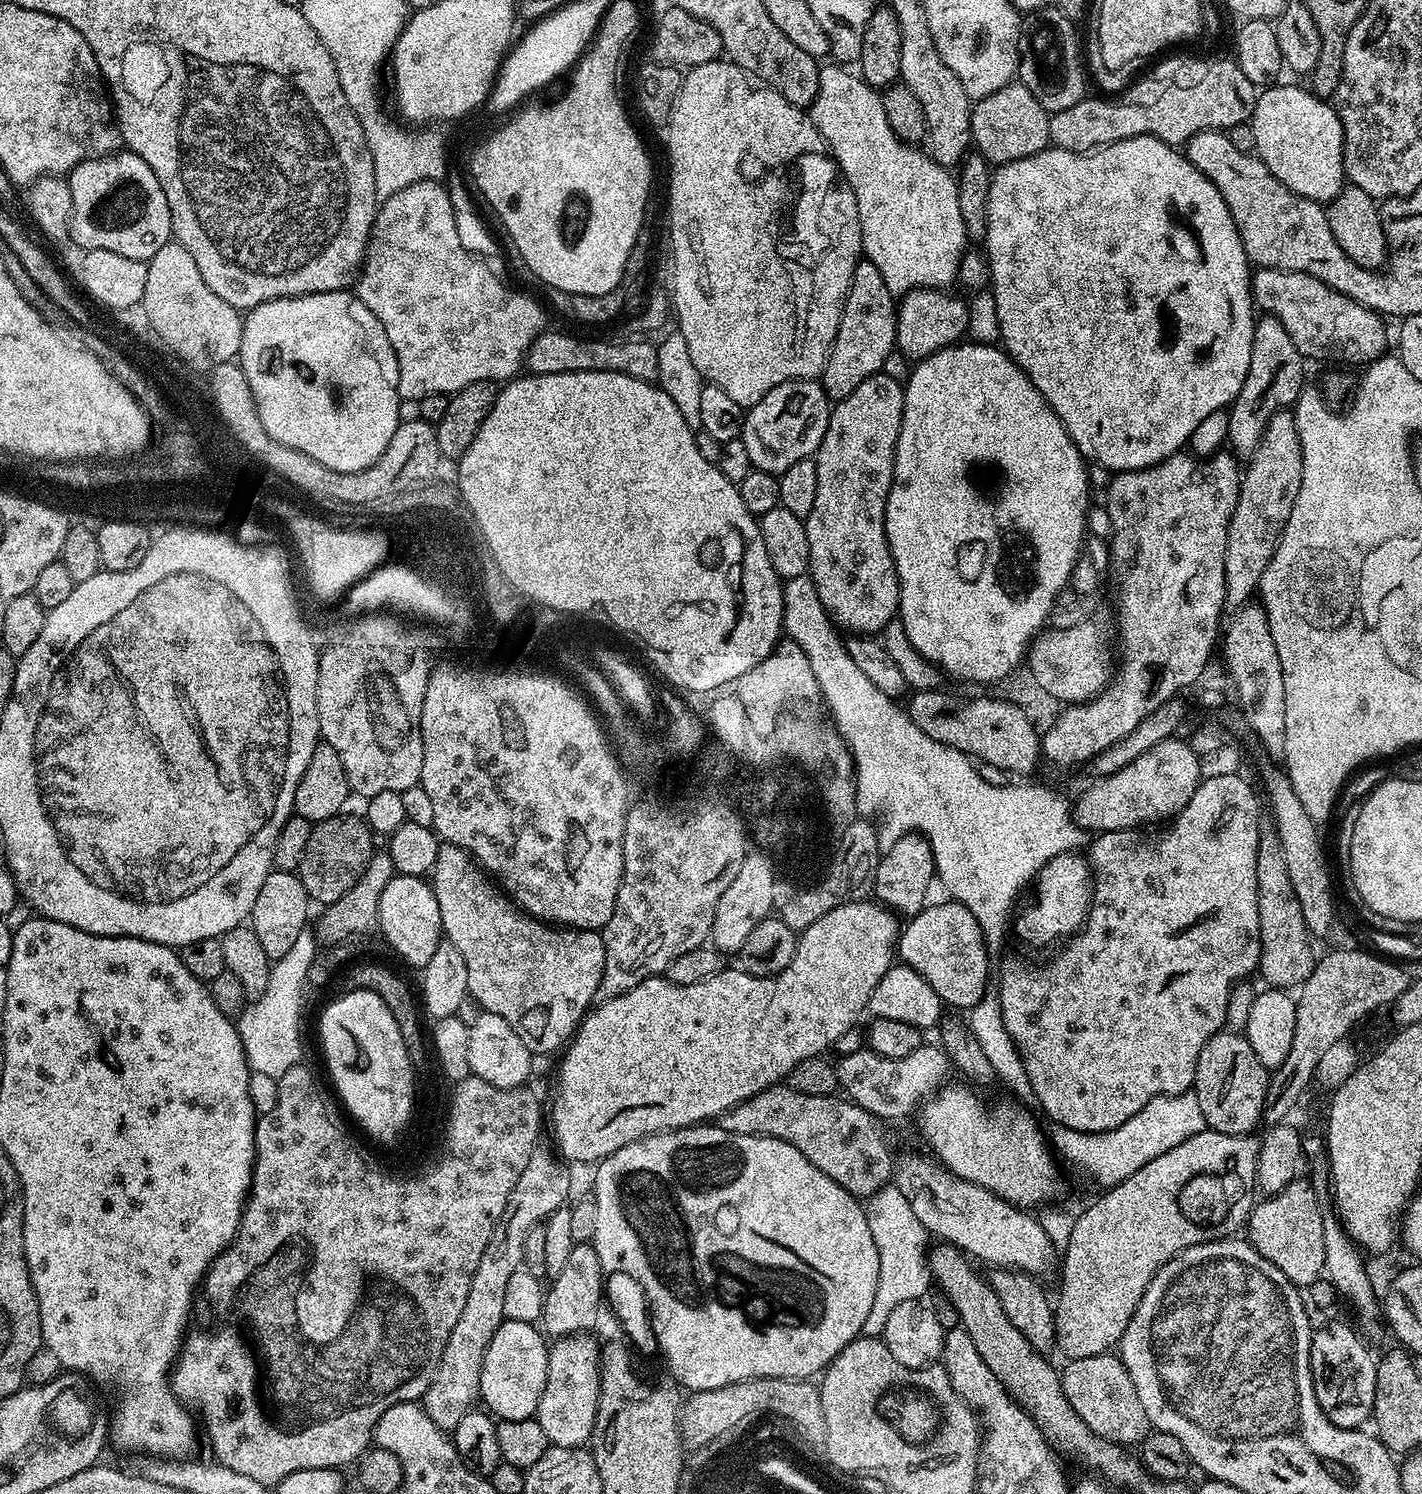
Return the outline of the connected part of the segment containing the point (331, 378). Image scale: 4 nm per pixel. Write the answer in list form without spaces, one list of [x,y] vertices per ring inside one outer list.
[[[355,291],[319,292],[318,294],[287,296],[270,302],[262,302],[257,308],[247,309],[243,321],[242,346],[238,363],[252,391],[258,418],[262,422],[262,426],[266,426],[266,434],[270,434],[270,438],[282,442],[282,446],[290,446],[294,450],[314,458],[314,462],[322,462],[322,466],[330,466],[330,470],[357,472],[374,466],[374,462],[378,462],[378,458],[382,458],[386,446],[390,446],[390,438],[394,438],[394,430],[398,430],[398,426],[402,423],[402,415],[400,416],[402,401],[400,395],[396,393],[395,383],[390,379],[389,373],[388,376],[384,373],[379,358],[368,349],[388,350],[390,349],[390,338],[386,338],[386,330],[382,326],[382,322],[378,322],[378,318],[374,318],[372,311],[363,304]]]

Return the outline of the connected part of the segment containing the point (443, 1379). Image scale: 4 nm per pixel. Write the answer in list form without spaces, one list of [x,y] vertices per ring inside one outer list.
[[[537,1146],[532,1151],[530,1162],[526,1162],[526,1170],[522,1170],[522,1178],[518,1178],[514,1190],[510,1190],[502,1218],[498,1218],[490,1234],[490,1242],[482,1254],[482,1262],[478,1262],[478,1270],[474,1270],[470,1294],[466,1294],[466,1306],[454,1330],[450,1332],[436,1376],[423,1394],[422,1407],[425,1414],[445,1434],[455,1430],[464,1415],[473,1411],[475,1404],[472,1403],[477,1403],[486,1346],[490,1346],[494,1330],[498,1330],[498,1326],[505,1320],[502,1301],[506,1298],[506,1285],[524,1263],[528,1235],[535,1228],[537,1231],[567,1201],[564,1200],[568,1196],[565,1161],[551,1147],[548,1148]]]

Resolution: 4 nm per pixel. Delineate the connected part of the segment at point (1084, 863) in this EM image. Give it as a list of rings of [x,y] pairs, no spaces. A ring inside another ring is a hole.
[[[1075,851],[1063,852],[1046,862],[1034,881],[1036,901],[1015,913],[1014,936],[1016,934],[1028,948],[1048,948],[1051,944],[1059,945],[1075,936],[1088,919],[1093,879],[1091,864]]]

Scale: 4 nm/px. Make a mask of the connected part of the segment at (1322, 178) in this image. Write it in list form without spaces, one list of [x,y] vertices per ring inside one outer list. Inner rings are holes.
[[[1276,82],[1265,87],[1256,97],[1250,121],[1251,147],[1255,155],[1268,167],[1270,174],[1274,174],[1274,178],[1278,178],[1278,182],[1282,182],[1294,194],[1317,202],[1333,200],[1346,187],[1342,122],[1335,107],[1327,99],[1316,96],[1307,87],[1299,88],[1296,84],[1282,83]]]

